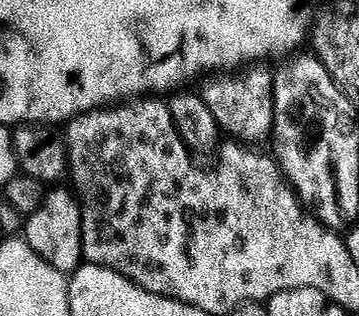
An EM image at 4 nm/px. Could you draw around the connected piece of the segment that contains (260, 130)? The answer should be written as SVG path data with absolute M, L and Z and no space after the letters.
M250 63L237 71L222 71L217 75L210 75L206 82L200 88L202 103L207 111L213 115L215 122L220 126L223 125L227 134L233 135L239 142L245 141L262 141L271 136L274 127L274 73L262 63Z

